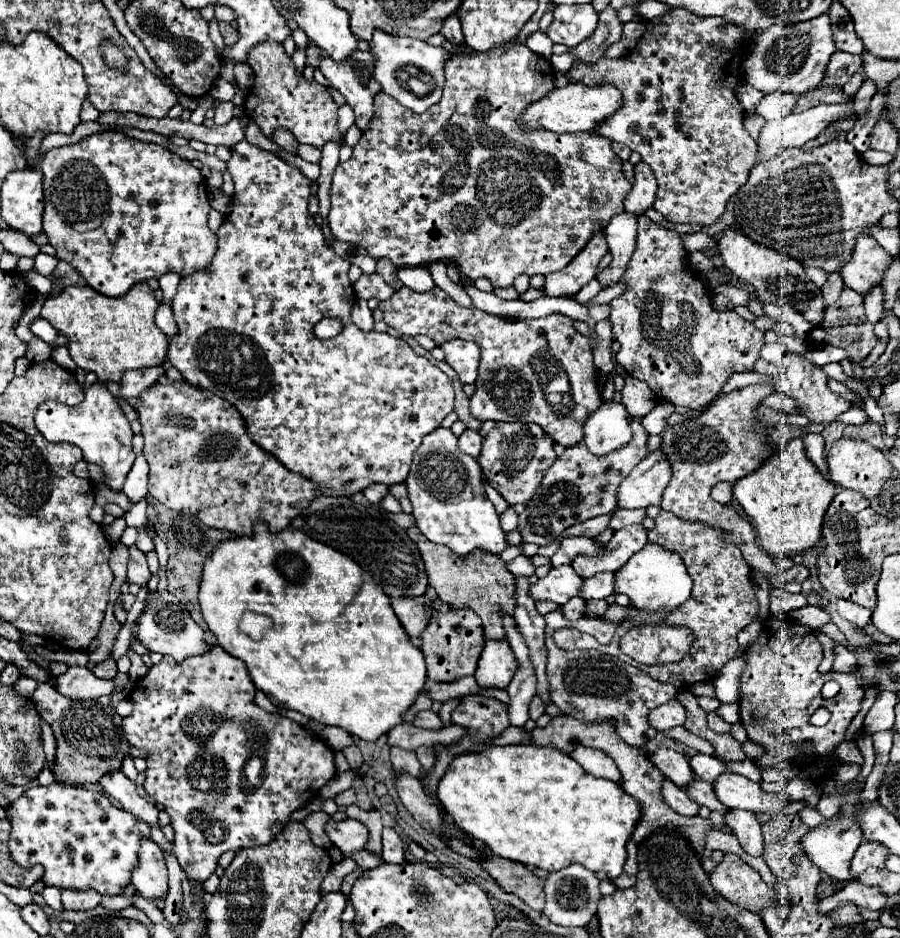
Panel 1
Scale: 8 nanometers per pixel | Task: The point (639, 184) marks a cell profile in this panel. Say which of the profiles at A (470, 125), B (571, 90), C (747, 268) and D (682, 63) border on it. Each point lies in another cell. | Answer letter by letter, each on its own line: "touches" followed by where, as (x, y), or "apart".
A: touches (625, 198)
B: apart
C: apart
D: touches (655, 178)

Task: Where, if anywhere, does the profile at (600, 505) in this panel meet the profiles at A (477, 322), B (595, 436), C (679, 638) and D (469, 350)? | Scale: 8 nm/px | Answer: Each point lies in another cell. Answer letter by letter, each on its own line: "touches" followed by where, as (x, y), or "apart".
A: touches (574, 444)
B: touches (612, 450)
C: apart
D: apart

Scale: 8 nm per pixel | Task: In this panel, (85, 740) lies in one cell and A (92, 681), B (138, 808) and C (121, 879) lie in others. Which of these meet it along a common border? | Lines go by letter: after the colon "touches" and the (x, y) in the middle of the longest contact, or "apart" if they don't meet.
A: touches (62, 694)
B: touches (108, 773)
C: touches (65, 783)

